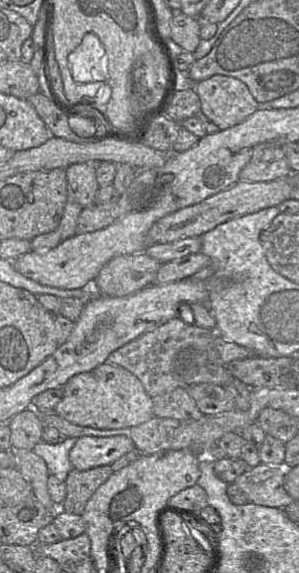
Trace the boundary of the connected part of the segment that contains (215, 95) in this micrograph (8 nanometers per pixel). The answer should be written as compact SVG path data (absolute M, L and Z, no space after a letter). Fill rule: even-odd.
M213 75L194 84L201 102L201 112L222 131L235 126L258 108L258 102L241 80Z

